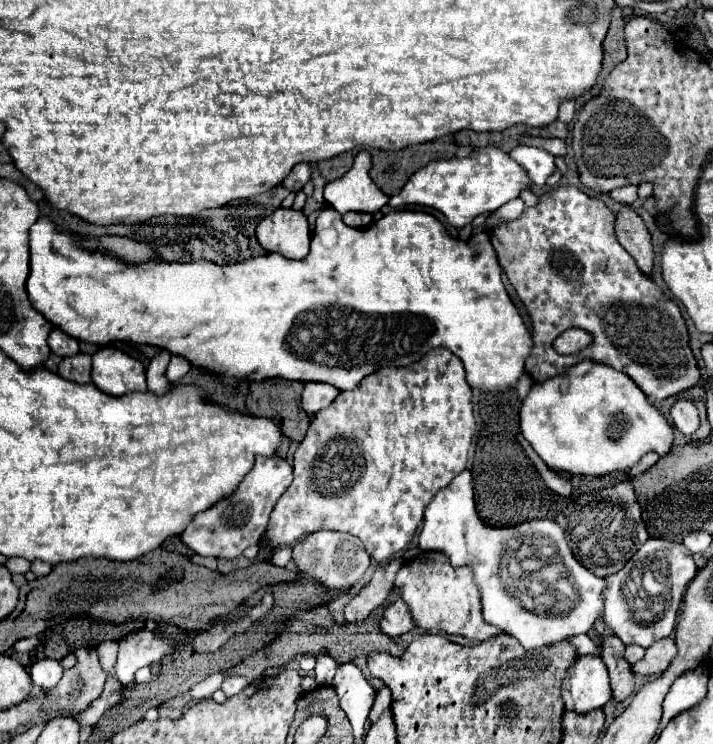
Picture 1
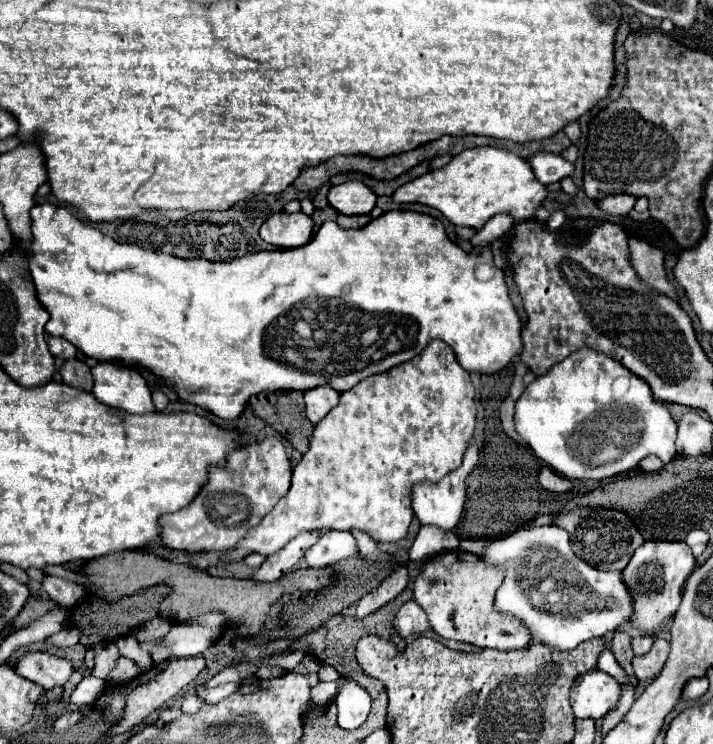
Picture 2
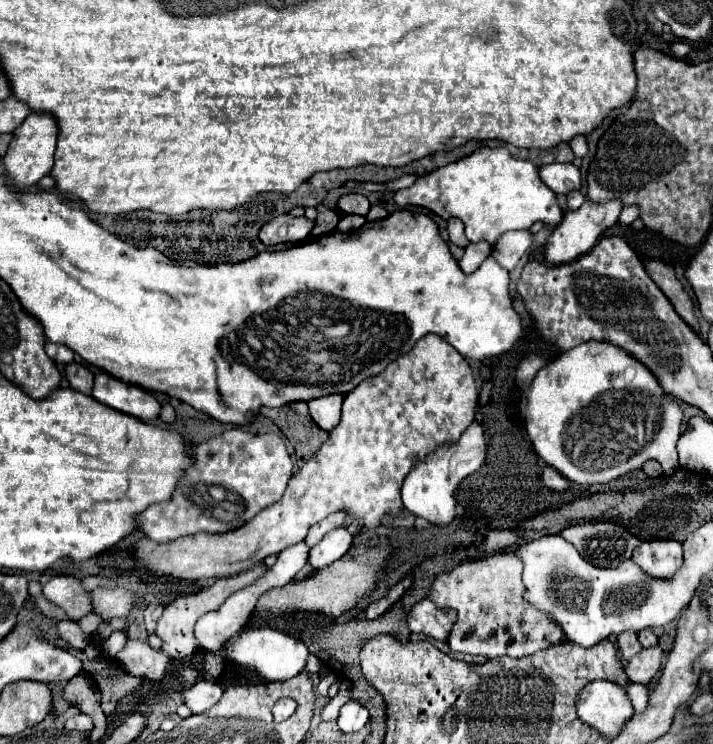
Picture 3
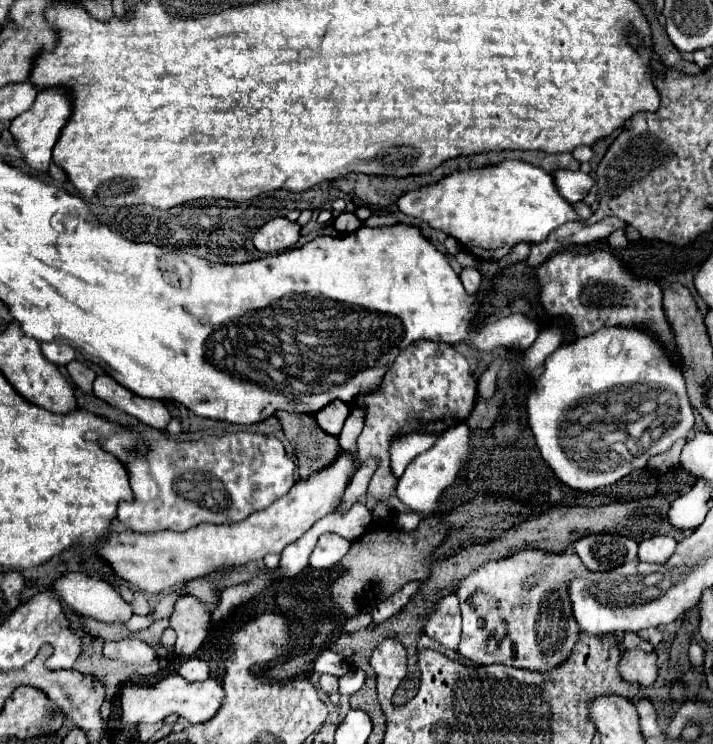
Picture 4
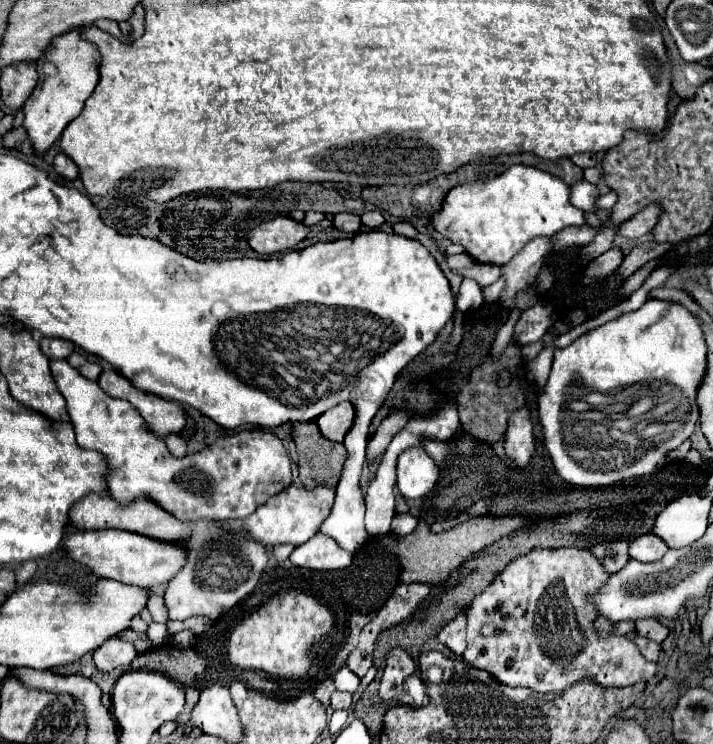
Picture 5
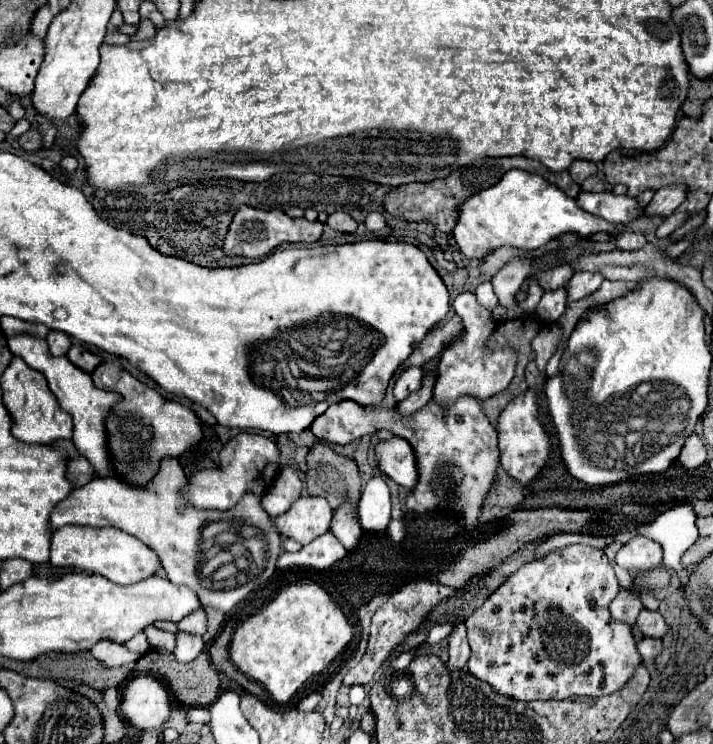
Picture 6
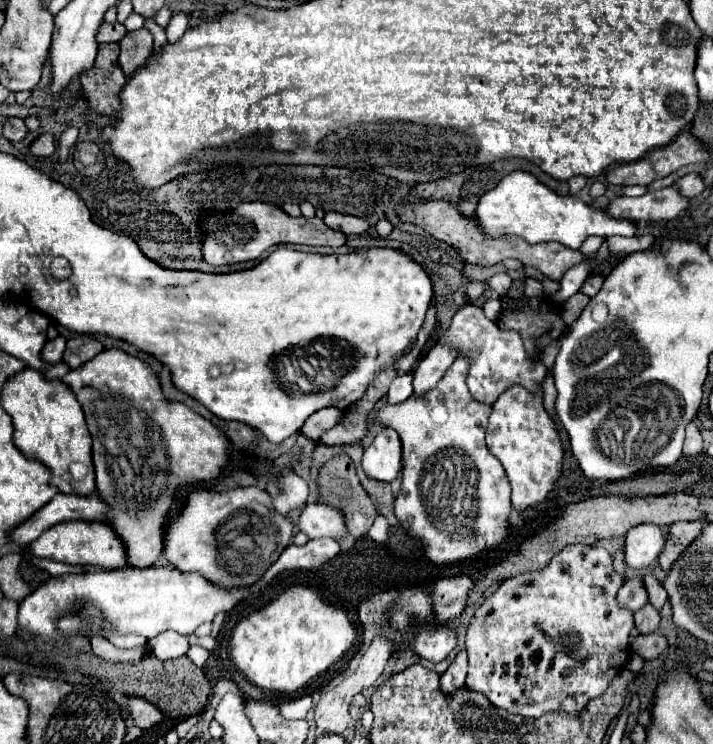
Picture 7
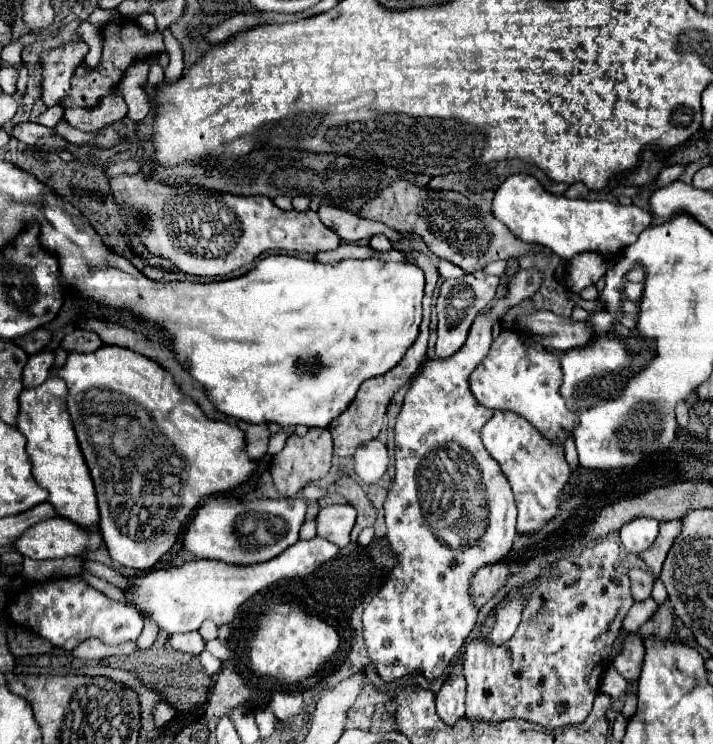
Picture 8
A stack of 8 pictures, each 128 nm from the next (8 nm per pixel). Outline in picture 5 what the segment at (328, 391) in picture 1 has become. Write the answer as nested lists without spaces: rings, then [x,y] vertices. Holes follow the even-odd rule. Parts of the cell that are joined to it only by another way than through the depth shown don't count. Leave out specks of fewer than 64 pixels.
[[[340,402],[336,404],[334,408],[326,410],[318,420],[316,424],[320,426],[320,432],[322,436],[326,436],[328,440],[334,440],[334,442],[342,442],[348,428],[352,426],[354,422],[354,408],[350,402]]]

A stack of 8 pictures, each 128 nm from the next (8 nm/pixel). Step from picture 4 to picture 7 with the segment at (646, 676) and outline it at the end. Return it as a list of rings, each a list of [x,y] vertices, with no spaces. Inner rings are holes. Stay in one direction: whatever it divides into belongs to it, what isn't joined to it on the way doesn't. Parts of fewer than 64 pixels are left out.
[[[572,544],[572,548],[564,548],[564,552],[558,552],[552,558],[552,562],[546,568],[542,568],[540,572],[524,572],[524,574],[516,574],[516,576],[504,580],[504,584],[496,590],[496,594],[484,600],[484,604],[476,610],[476,614],[472,616],[472,620],[468,624],[468,632],[466,632],[466,650],[468,650],[466,686],[476,692],[484,692],[486,698],[494,706],[504,708],[510,714],[522,714],[524,718],[538,718],[550,710],[564,710],[570,714],[580,712],[588,704],[588,700],[602,696],[608,690],[612,678],[618,676],[620,670],[630,660],[628,638],[630,638],[630,630],[634,628],[634,618],[632,618],[632,612],[626,612],[626,610],[618,608],[618,604],[616,604],[616,592],[622,584],[624,584],[624,580],[620,580],[620,576],[612,568],[612,554],[604,546],[588,546],[588,544]]]

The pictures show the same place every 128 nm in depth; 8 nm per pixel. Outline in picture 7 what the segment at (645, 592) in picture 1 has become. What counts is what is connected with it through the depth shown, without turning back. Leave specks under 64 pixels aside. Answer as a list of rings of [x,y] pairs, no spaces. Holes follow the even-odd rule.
[[[640,524],[626,534],[626,548],[624,560],[628,568],[642,570],[654,564],[664,550],[664,536],[662,530],[654,524]]]

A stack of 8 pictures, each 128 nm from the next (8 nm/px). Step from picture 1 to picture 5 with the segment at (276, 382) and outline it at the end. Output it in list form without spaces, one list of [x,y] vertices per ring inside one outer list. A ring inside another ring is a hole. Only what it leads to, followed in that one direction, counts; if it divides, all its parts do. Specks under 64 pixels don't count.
[[[292,422],[292,440],[298,448],[298,470],[300,470],[300,480],[306,488],[314,488],[320,484],[336,486],[340,478],[342,464],[346,460],[346,448],[344,444],[336,444],[328,438],[324,438],[316,426],[316,422]]]

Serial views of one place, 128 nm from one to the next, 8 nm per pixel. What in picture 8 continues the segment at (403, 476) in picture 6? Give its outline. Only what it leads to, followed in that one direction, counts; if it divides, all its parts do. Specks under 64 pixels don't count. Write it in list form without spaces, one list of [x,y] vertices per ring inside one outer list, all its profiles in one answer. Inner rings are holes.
[[[370,440],[354,454],[354,470],[366,484],[376,484],[390,466],[390,450],[380,440]]]

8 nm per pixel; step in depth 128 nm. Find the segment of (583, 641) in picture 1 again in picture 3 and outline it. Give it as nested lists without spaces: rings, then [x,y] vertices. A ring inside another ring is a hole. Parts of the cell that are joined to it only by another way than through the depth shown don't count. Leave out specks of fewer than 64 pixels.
[[[628,682],[626,694],[628,694],[636,712],[642,712],[646,708],[646,704],[648,704],[648,688],[646,686],[636,684],[636,682]]]

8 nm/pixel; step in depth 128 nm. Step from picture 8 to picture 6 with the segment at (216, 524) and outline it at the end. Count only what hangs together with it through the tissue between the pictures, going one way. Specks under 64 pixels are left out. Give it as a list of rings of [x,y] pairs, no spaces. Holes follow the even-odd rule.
[[[164,458],[158,474],[144,486],[124,484],[118,478],[92,478],[86,486],[76,488],[52,512],[52,526],[66,524],[92,528],[118,528],[152,548],[166,570],[172,584],[188,586],[200,598],[202,608],[216,608],[228,614],[260,584],[264,584],[276,568],[282,552],[280,536],[270,524],[270,516],[260,506],[260,498],[248,494],[232,510],[196,510],[178,496],[186,480],[178,458]],[[224,522],[224,532],[216,540],[204,540],[202,532],[208,524]],[[262,536],[262,560],[254,560],[246,548],[246,540]]]

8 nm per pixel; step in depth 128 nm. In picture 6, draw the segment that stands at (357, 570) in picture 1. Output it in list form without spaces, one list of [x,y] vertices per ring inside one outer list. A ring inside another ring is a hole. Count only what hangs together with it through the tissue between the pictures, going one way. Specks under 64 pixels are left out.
[[[326,532],[312,540],[310,544],[302,546],[298,552],[282,552],[278,558],[278,568],[308,566],[316,570],[326,570],[332,564],[340,562],[344,556],[346,556],[344,546],[332,536],[332,532]]]

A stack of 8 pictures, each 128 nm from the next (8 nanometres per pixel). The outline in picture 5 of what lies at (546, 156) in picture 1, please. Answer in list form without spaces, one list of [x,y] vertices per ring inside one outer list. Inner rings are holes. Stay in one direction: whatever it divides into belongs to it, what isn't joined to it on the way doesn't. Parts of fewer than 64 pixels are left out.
[[[580,180],[580,182],[576,182],[576,184],[570,186],[570,202],[572,202],[576,208],[584,210],[584,212],[596,210],[594,200],[596,200],[598,196],[600,196],[600,194],[598,194],[598,188],[596,188],[592,182],[588,182],[588,180]]]

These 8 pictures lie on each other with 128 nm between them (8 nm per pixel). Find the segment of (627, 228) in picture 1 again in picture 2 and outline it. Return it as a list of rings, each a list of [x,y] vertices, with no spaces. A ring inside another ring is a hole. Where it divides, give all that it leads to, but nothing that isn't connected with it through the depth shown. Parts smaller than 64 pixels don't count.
[[[630,236],[628,244],[630,244],[630,260],[632,260],[632,266],[634,266],[636,274],[640,276],[640,280],[644,280],[652,288],[660,290],[662,294],[676,298],[676,290],[668,282],[666,272],[664,272],[664,252],[636,236]]]

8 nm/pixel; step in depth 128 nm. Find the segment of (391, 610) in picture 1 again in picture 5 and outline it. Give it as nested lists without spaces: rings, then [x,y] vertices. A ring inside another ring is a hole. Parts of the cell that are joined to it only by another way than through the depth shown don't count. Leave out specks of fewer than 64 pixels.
[[[458,612],[456,620],[448,622],[438,632],[438,640],[460,656],[464,652],[464,648],[466,648],[466,632],[464,630],[466,630],[466,612]]]

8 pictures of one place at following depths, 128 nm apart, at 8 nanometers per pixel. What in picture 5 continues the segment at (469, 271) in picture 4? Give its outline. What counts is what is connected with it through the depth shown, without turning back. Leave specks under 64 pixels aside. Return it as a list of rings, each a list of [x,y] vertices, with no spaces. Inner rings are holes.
[[[464,278],[462,284],[460,284],[460,292],[458,292],[458,308],[462,312],[468,312],[468,310],[476,310],[480,308],[480,304],[484,302],[484,296],[482,296],[482,288],[478,286],[478,282],[474,282],[472,278]]]

